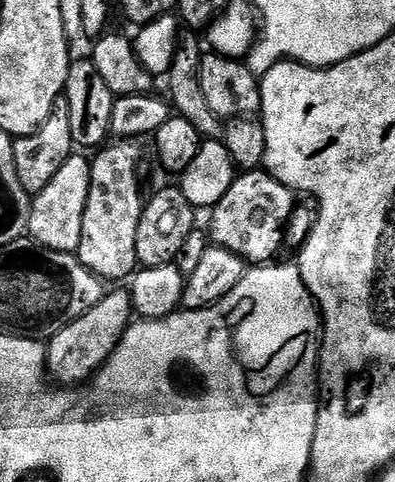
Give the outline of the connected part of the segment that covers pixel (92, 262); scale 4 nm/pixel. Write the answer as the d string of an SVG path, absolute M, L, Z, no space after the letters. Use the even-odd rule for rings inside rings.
M134 141L111 142L95 154L98 156L93 156L90 165L84 233L80 237L76 254L78 260L103 281L129 280L140 267L136 257L136 229L140 229L144 195L142 199L142 183L138 180L142 151L138 146Z

